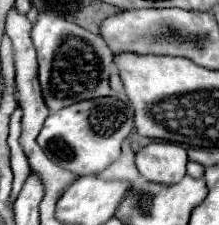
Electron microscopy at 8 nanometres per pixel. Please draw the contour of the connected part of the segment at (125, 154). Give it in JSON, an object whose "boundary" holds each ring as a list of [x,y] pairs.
{"boundary":[[[135,130],[125,138],[123,142],[123,152],[119,156],[119,160],[115,160],[109,168],[105,168],[99,176],[105,178],[105,180],[129,180],[133,182],[139,172],[137,172],[137,166],[135,166],[135,152],[131,148],[131,136],[135,134]]]}

